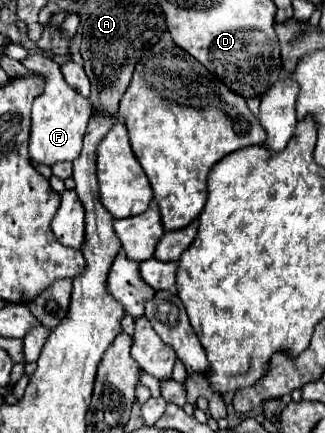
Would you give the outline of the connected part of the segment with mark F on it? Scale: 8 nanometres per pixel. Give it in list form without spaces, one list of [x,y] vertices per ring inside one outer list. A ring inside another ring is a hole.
[[[30,53],[26,59],[22,59],[22,65],[26,69],[38,71],[46,77],[46,89],[40,97],[34,99],[32,107],[32,131],[30,131],[30,159],[34,163],[44,163],[52,167],[58,161],[74,161],[80,157],[82,149],[82,137],[88,125],[88,119],[92,115],[92,105],[86,97],[76,93],[62,77],[60,65],[54,63],[50,57],[40,53]]]

